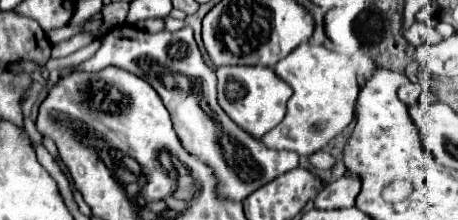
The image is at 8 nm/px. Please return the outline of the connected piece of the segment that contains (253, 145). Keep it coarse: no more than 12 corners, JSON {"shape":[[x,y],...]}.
{"shape":[[188,25],[108,31],[76,69],[152,85],[182,147],[242,203],[298,167],[228,121]]}

